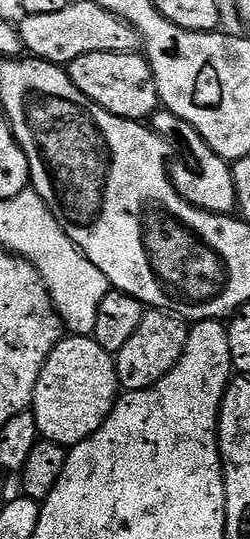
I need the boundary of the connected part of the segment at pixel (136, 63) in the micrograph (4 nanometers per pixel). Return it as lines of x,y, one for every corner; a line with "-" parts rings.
94,53
93,55
81,55
81,59
73,59
66,66
67,74
71,81
86,97
93,99
105,111
109,111
114,117
124,117
127,121
142,122
150,118
160,108
159,89
155,86
155,75
146,56
134,53

